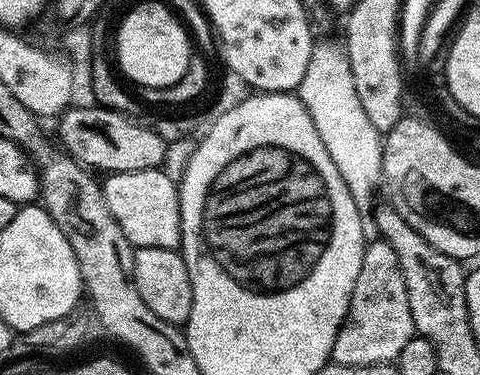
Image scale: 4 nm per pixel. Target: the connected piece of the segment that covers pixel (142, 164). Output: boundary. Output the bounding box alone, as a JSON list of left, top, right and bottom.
[57,105,165,173]

